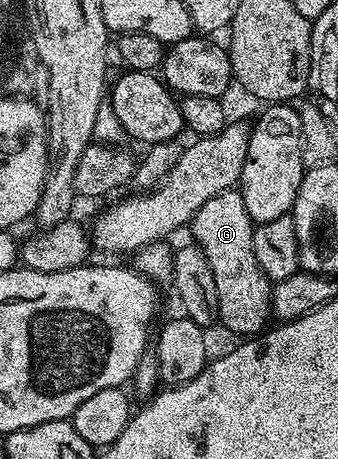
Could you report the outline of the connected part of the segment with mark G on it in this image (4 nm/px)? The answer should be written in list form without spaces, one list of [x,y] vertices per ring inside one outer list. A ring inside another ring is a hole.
[[[235,189],[217,193],[215,199],[205,201],[189,224],[190,238],[205,253],[209,269],[213,269],[213,281],[217,281],[218,322],[239,335],[235,337],[258,336],[268,326],[267,319],[272,318],[273,283],[261,265],[257,265],[257,257],[253,253],[255,228],[256,224],[251,222],[245,209],[245,201]]]

